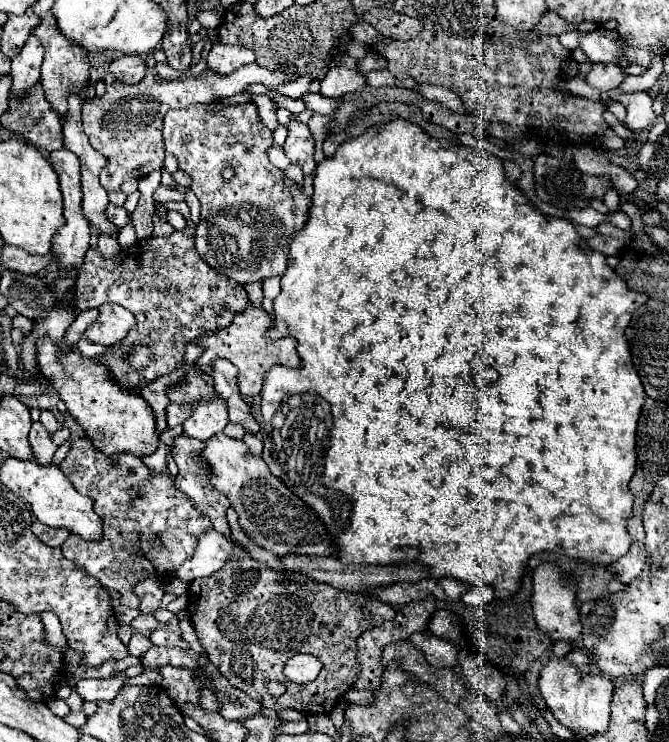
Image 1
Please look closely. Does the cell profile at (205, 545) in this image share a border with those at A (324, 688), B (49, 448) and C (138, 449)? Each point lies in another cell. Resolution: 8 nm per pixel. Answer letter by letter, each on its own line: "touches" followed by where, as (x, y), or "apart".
A: touches (218, 570)
B: apart
C: apart

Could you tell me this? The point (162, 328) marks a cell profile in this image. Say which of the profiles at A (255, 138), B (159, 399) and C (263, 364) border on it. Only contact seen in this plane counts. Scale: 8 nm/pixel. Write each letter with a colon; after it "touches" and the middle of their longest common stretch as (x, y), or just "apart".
A: touches (211, 265)
B: touches (158, 378)
C: touches (222, 327)

